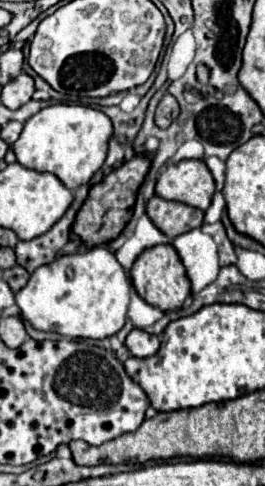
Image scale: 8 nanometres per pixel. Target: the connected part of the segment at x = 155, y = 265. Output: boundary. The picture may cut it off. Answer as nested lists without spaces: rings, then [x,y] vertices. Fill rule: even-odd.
[[[158,244],[158,246],[142,252],[130,270],[130,278],[132,278],[132,284],[138,292],[138,296],[142,300],[146,300],[148,304],[160,308],[162,312],[182,308],[186,298],[190,296],[190,280],[186,276],[186,270],[180,262],[178,252],[174,250],[172,244]]]

